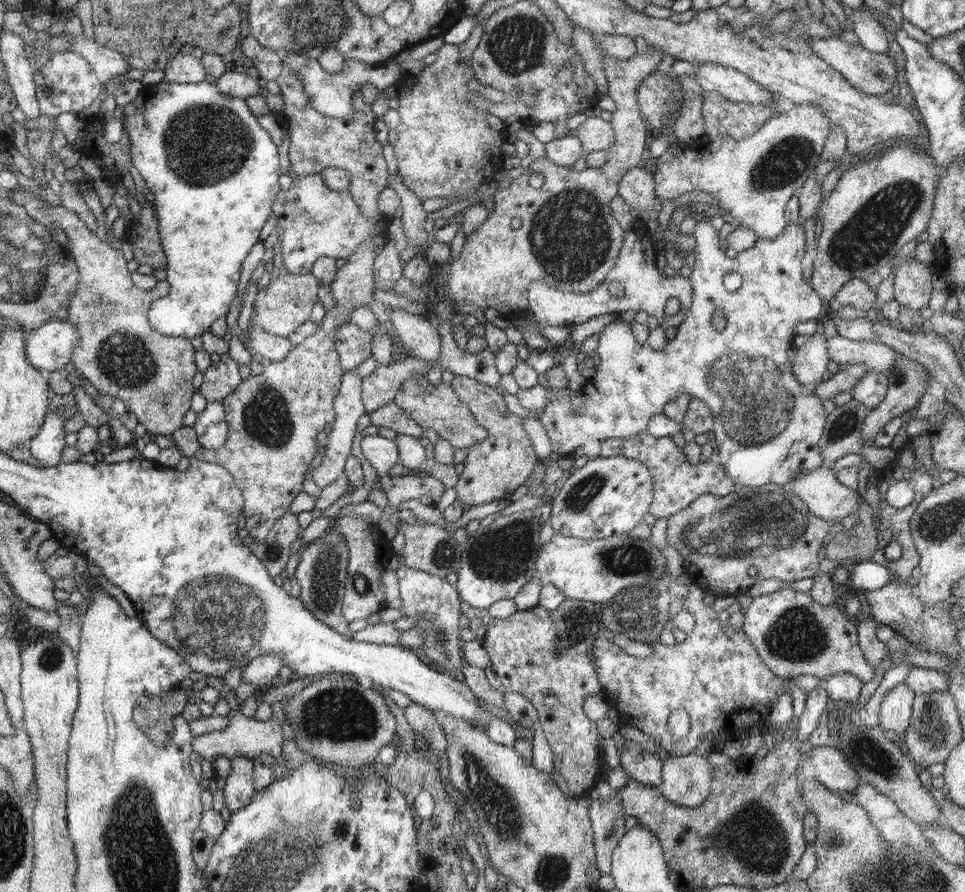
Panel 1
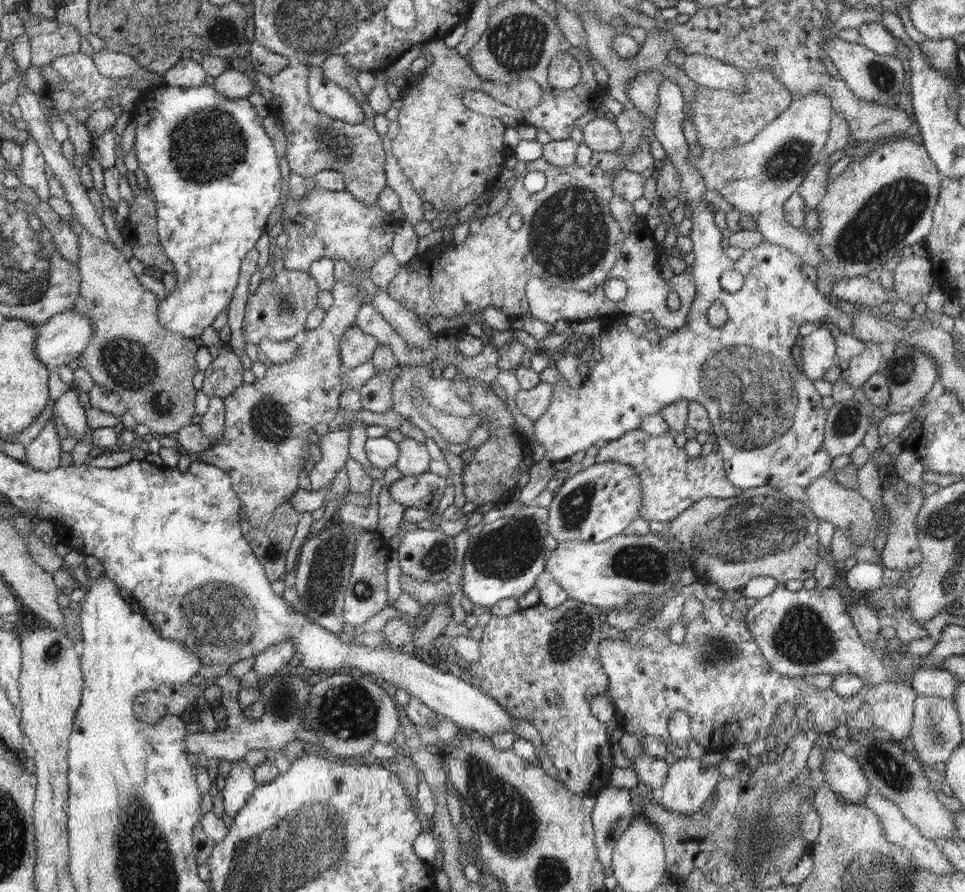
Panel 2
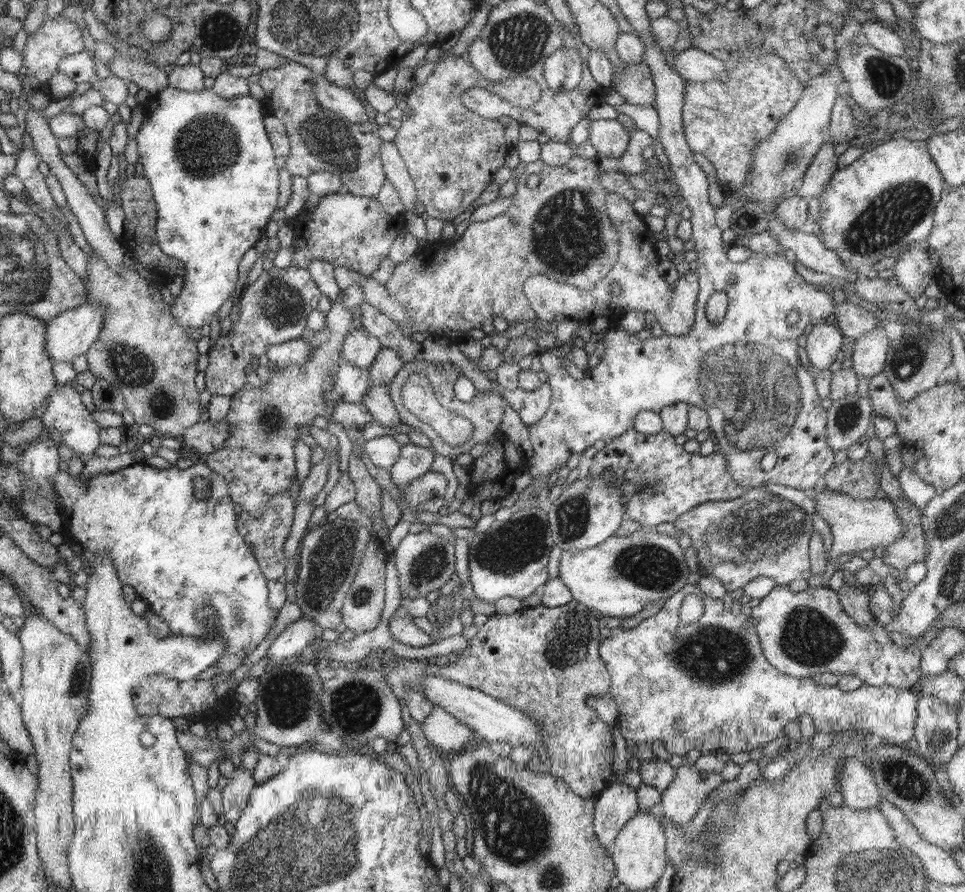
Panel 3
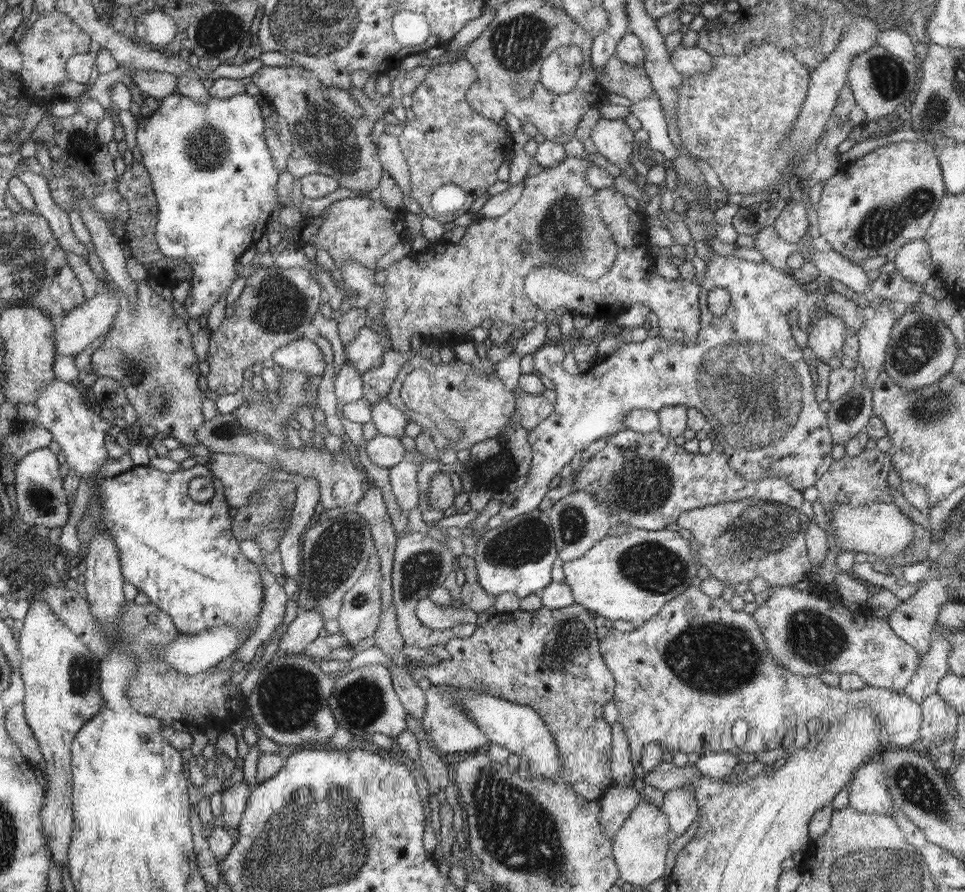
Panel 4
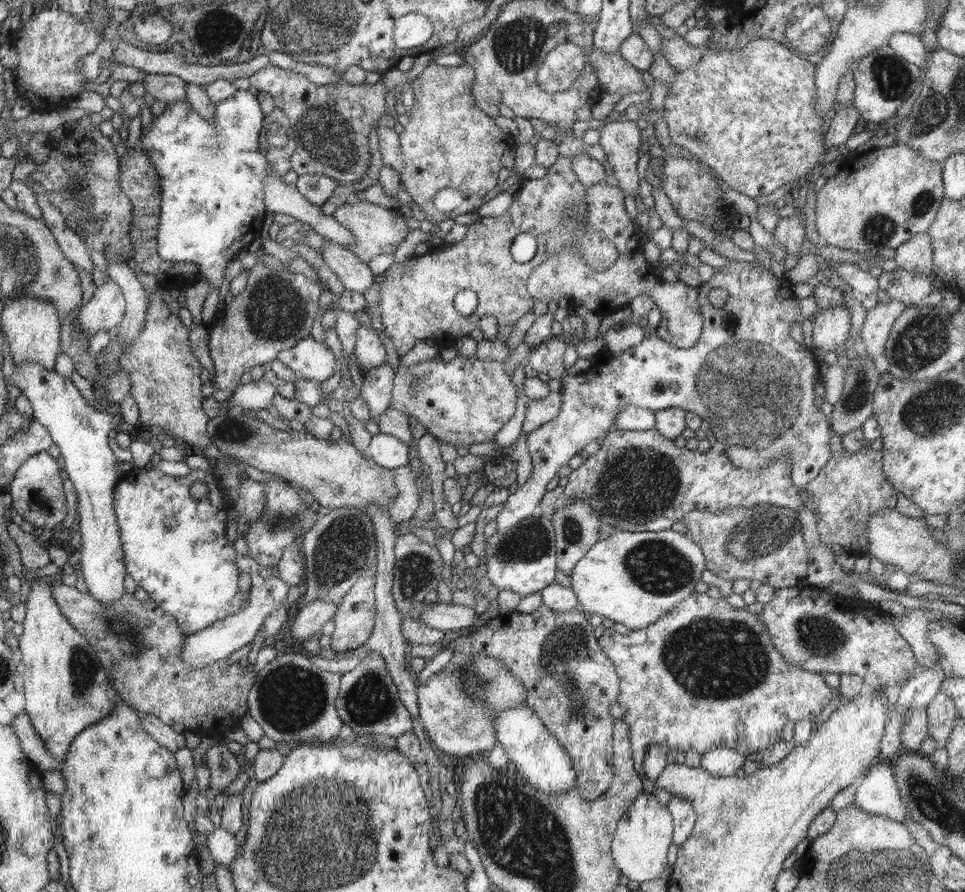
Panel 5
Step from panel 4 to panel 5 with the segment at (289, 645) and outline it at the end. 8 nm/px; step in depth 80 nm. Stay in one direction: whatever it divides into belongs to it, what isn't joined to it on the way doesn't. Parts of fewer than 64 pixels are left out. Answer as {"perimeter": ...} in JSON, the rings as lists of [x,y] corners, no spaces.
{"perimeter":[[[315,600],[310,604],[300,606],[296,618],[291,625],[292,646],[296,642],[296,646],[307,638],[316,637],[316,634],[322,630],[322,627],[336,614],[338,604],[333,602],[324,602],[323,600]]]}

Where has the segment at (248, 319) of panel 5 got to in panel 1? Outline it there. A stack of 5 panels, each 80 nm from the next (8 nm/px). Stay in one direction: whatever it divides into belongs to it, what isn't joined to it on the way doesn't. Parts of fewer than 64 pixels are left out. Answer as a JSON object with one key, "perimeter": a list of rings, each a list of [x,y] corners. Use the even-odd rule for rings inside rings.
{"perimeter":[[[286,271],[279,272],[279,277],[272,278],[266,288],[258,291],[251,316],[251,325],[262,328],[264,332],[288,338],[298,326],[302,326],[318,302],[318,282],[316,277],[309,274],[293,274]],[[228,354],[221,355],[218,362],[213,362],[203,372],[203,382],[201,384],[199,393],[208,401],[222,401],[227,398],[231,392],[234,392],[236,388],[240,386],[243,379],[238,373],[239,363],[230,357]]]}

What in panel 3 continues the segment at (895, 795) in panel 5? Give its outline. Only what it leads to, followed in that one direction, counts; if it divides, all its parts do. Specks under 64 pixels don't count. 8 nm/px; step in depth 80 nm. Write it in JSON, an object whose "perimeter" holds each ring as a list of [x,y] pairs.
{"perimeter":[[[861,757],[846,760],[838,772],[838,791],[842,793],[843,805],[856,810],[879,810],[882,793],[876,787],[872,770],[863,764]]]}

